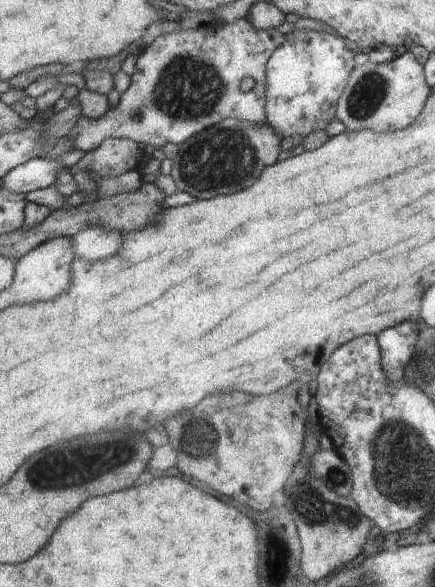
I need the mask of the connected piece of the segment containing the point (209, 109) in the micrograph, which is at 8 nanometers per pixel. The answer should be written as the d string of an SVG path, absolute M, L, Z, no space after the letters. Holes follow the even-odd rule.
M246 17L217 28L202 26L197 29L181 30L178 34L173 32L160 36L139 50L137 72L132 77L130 88L122 94L119 104L111 108L104 118L98 120L82 114L70 133L72 136L70 140L74 148L86 153L101 148L106 140L113 137L130 138L140 144L144 143L163 149L167 143L181 146L193 139L196 134L202 134L204 130L218 126L230 118L264 124L266 123L266 84L268 80L265 68L273 57L273 53L285 42L286 36L280 32L279 27L259 30L254 28ZM244 74L250 74L246 78L252 78L247 92L238 90Z

